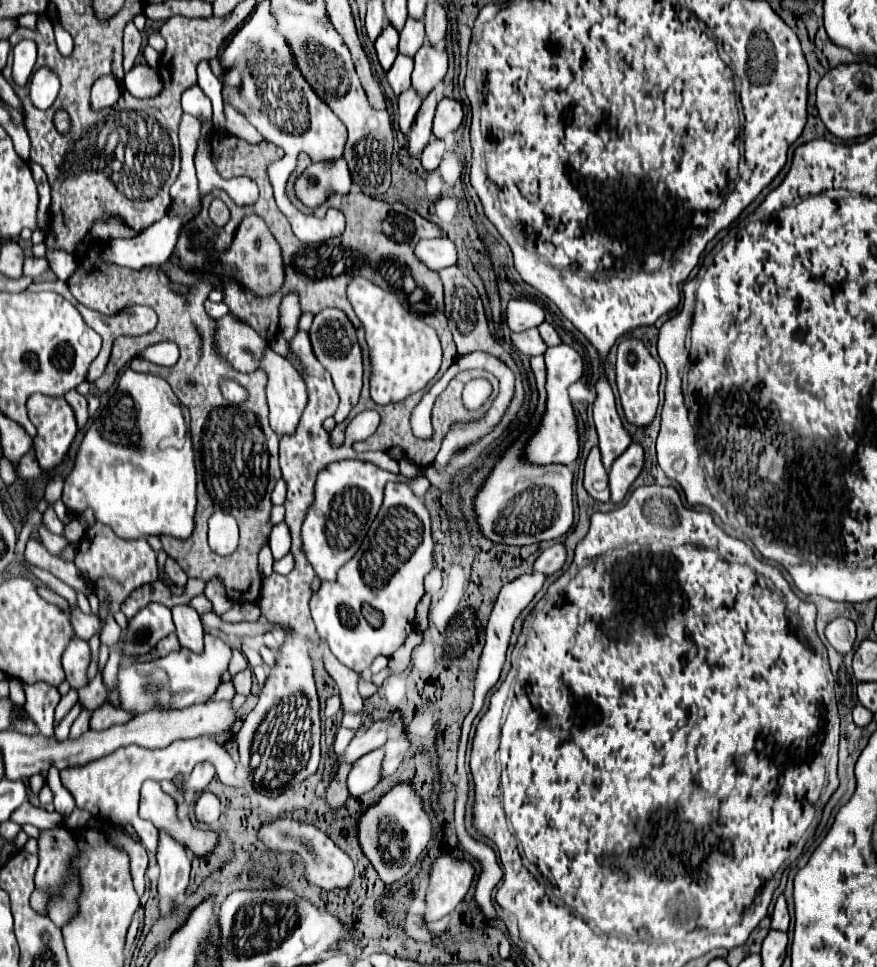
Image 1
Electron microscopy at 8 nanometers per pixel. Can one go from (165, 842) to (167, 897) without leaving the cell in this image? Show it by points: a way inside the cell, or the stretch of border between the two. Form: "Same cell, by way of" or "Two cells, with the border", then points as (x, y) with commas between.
Same cell, by way of (171, 882)

